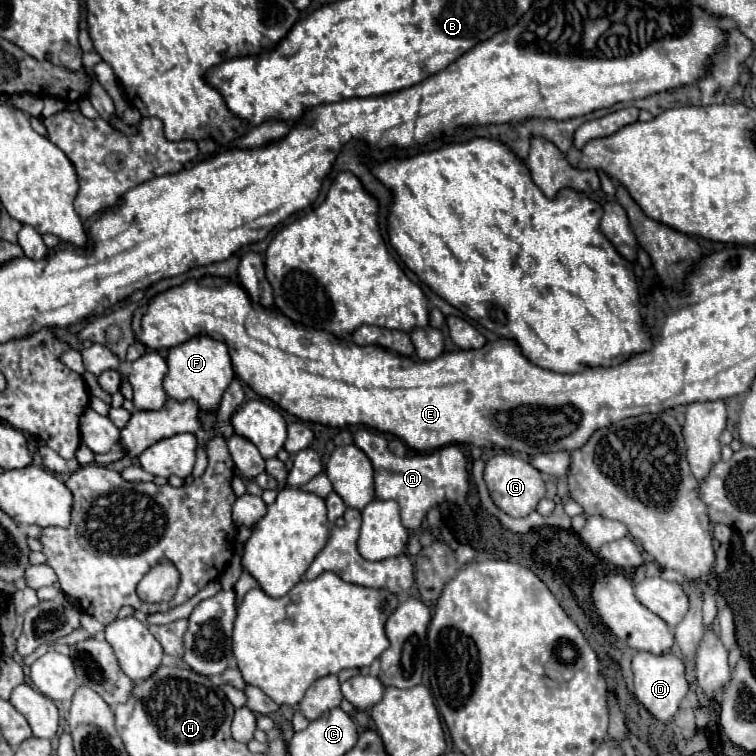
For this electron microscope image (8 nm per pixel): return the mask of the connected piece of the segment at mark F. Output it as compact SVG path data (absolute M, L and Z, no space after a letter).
M192 336L180 346L174 346L168 352L168 374L164 376L164 390L174 400L196 400L202 410L218 408L224 390L232 382L234 368L230 362L230 354L224 342L214 340L210 336Z

